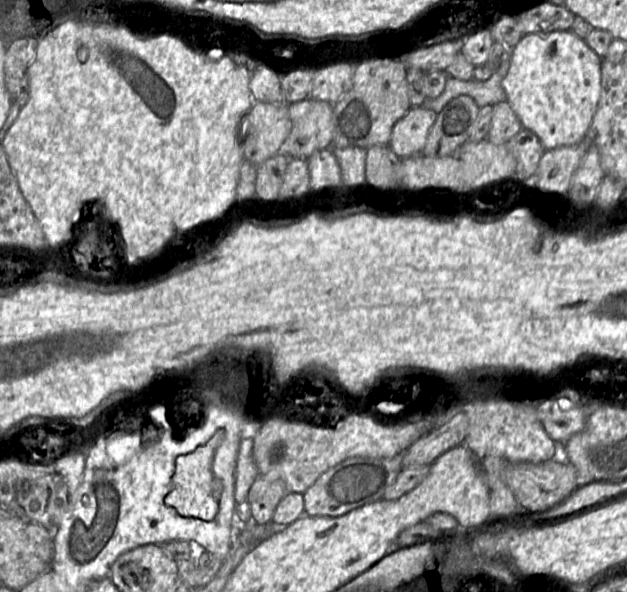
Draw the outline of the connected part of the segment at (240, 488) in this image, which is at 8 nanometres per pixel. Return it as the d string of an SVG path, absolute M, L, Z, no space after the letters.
M242 439L234 469L234 500L236 504L247 501L249 489L259 476L253 457L253 440Z

